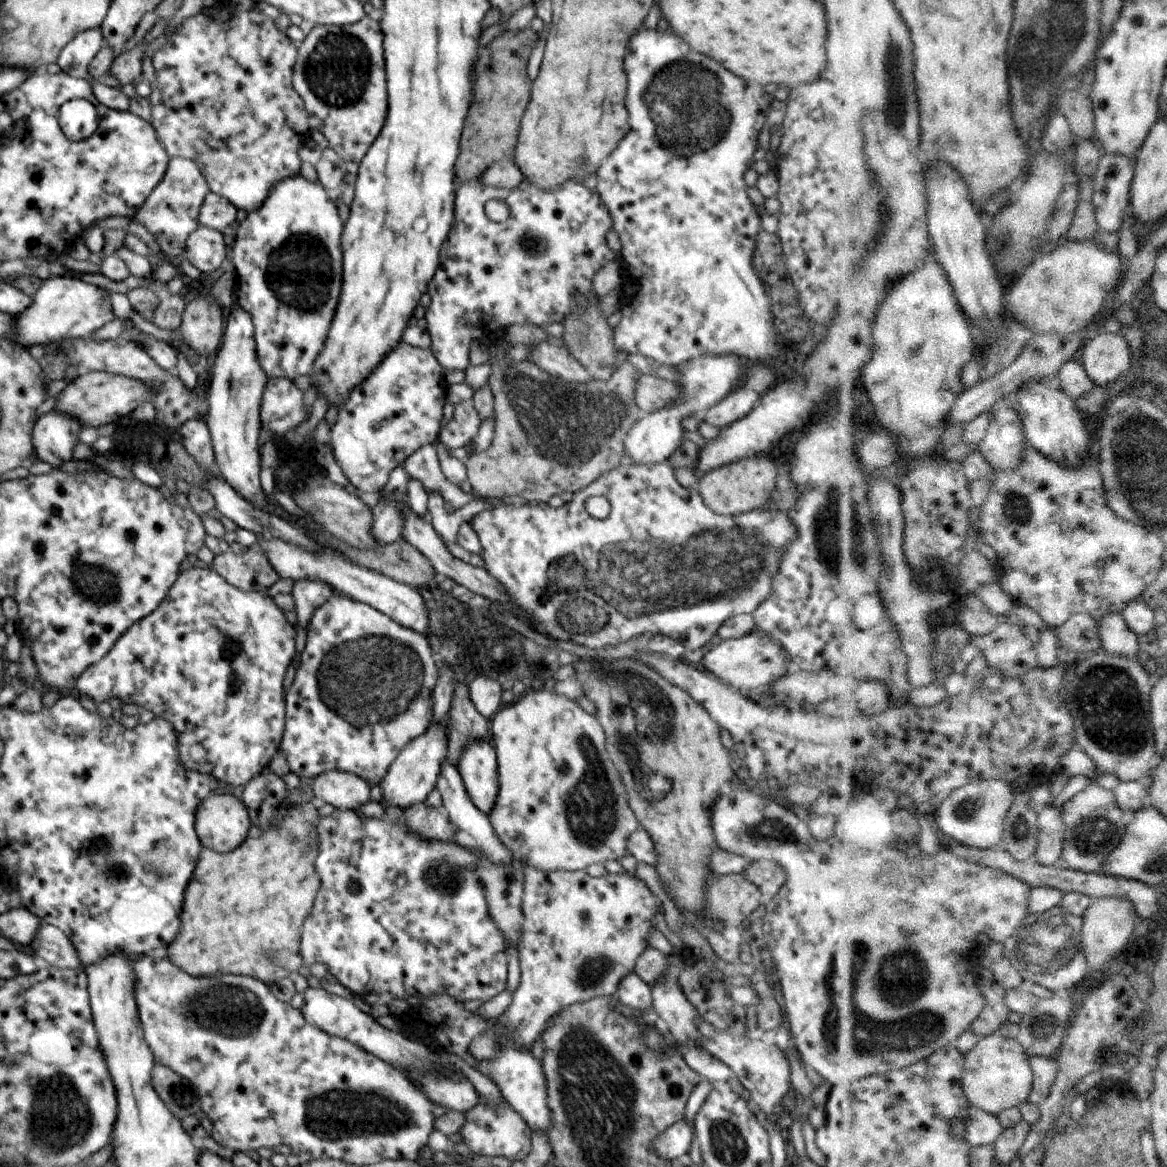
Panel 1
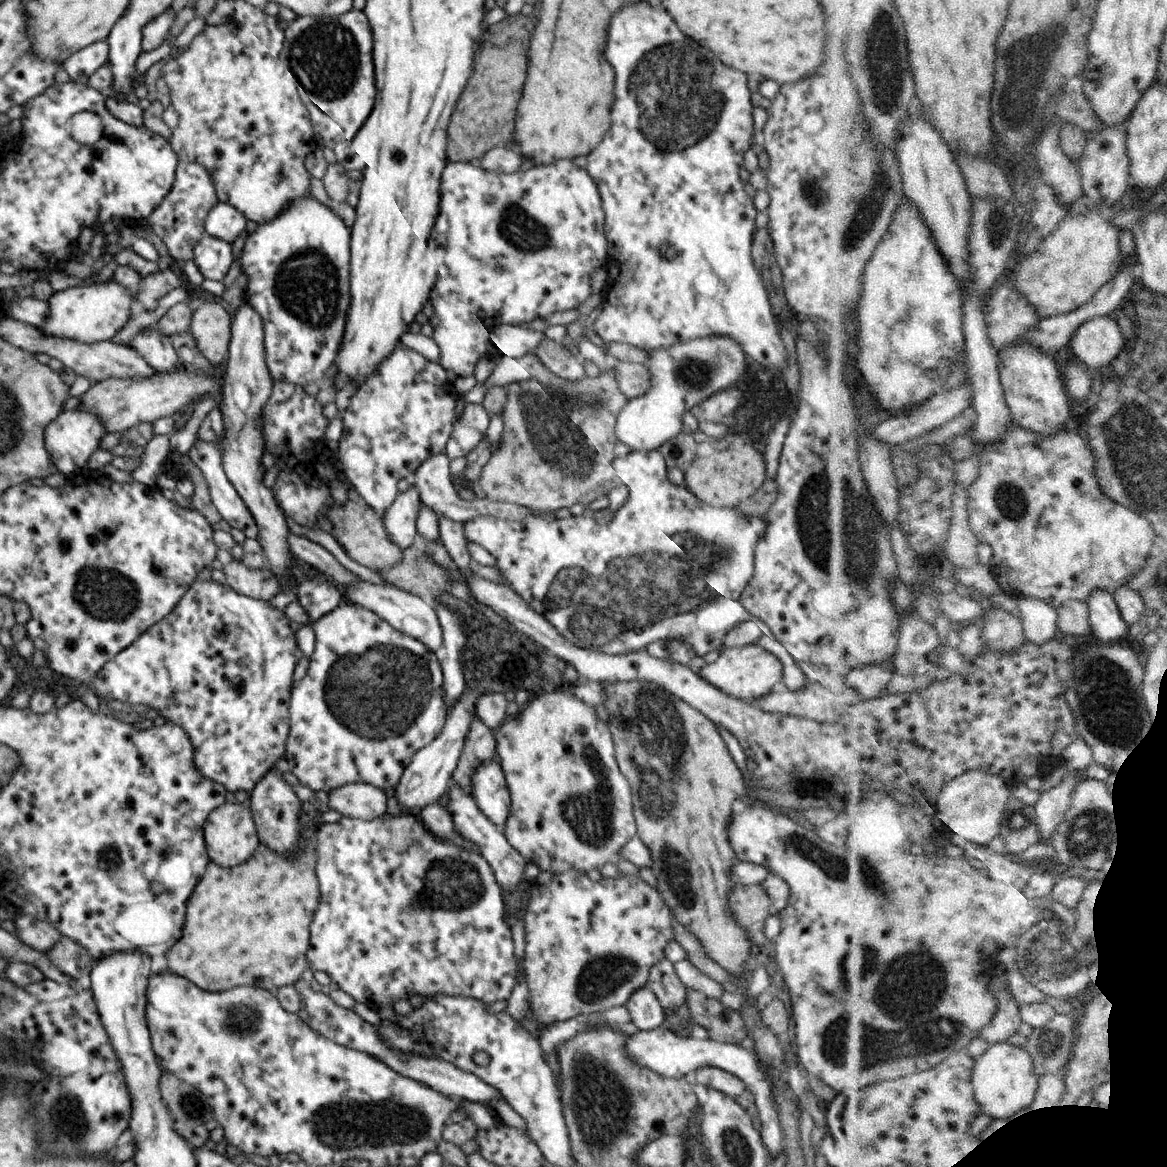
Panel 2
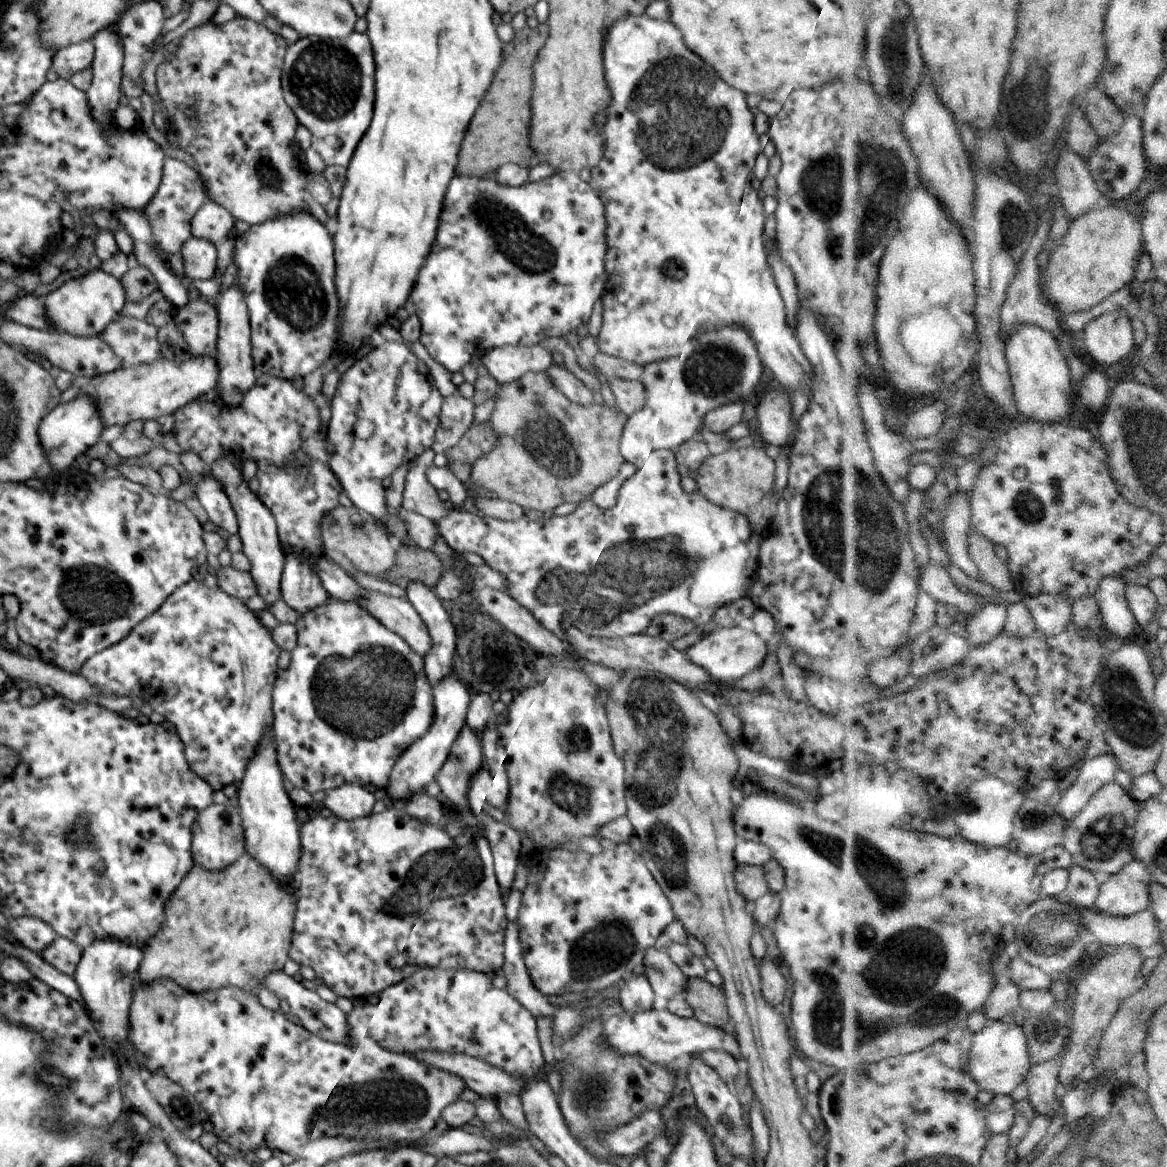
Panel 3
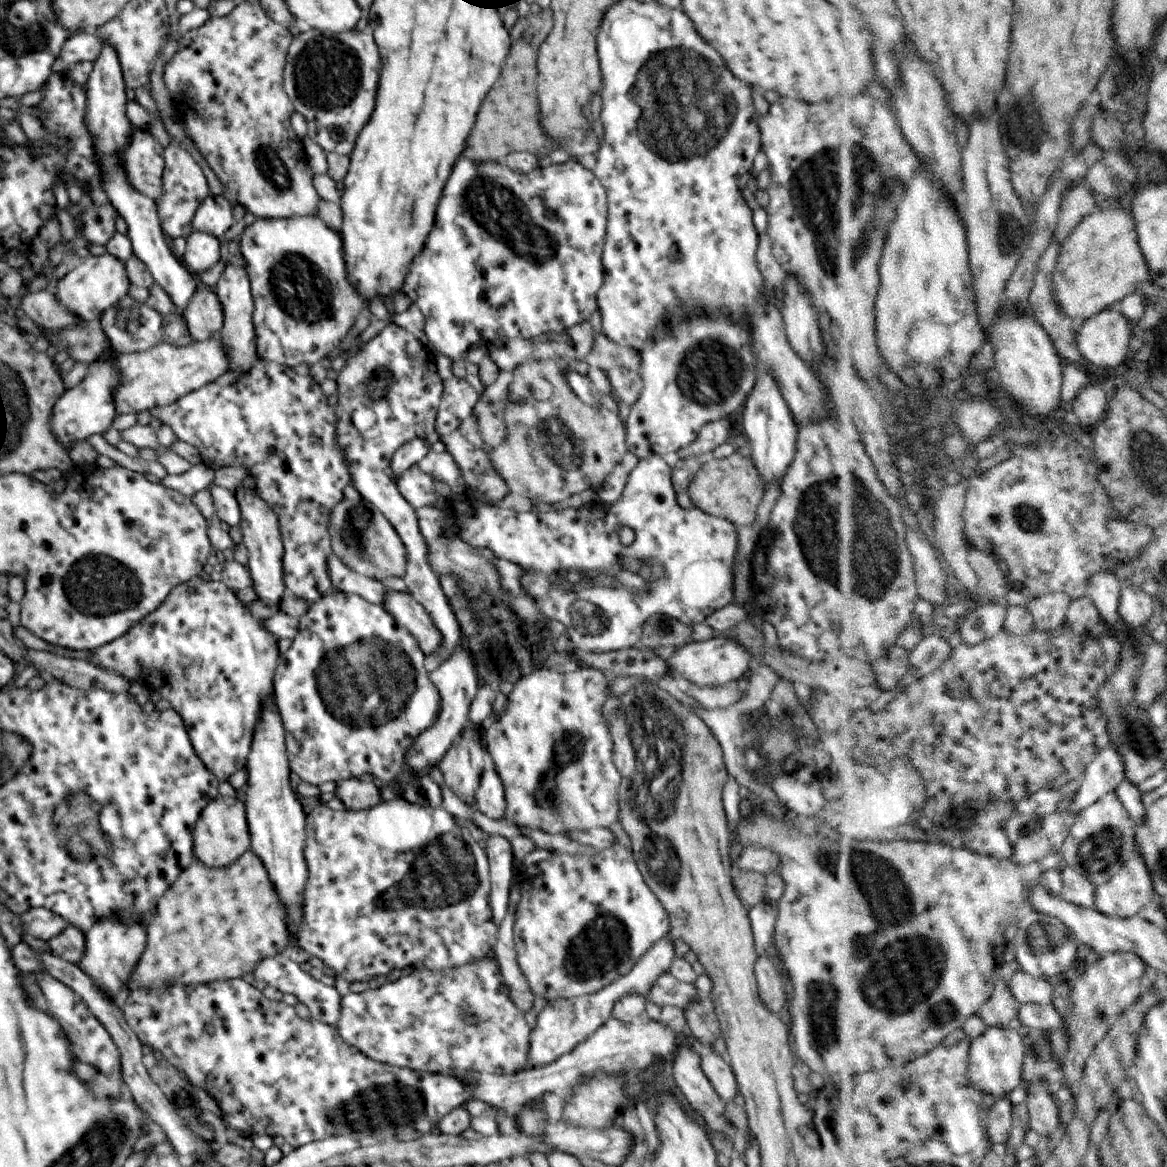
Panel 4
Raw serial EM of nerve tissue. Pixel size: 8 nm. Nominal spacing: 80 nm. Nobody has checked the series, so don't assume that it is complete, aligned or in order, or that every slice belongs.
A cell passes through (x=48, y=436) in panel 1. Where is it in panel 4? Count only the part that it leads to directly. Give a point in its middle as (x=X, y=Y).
(x=87, y=410)

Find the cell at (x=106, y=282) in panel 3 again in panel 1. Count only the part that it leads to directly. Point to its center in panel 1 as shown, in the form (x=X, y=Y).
(x=65, y=308)

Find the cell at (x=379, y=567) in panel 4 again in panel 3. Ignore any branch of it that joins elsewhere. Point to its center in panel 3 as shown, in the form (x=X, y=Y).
(x=352, y=538)

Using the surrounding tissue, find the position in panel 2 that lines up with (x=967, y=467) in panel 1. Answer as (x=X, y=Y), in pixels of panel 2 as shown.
(x=958, y=457)

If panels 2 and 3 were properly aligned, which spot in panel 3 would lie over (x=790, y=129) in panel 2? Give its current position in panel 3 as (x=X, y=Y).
(x=803, y=130)

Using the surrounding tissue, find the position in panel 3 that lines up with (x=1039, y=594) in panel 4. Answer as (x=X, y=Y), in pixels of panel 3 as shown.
(x=1043, y=585)

